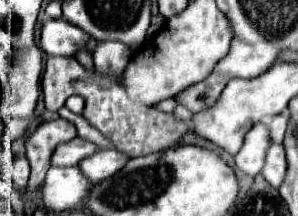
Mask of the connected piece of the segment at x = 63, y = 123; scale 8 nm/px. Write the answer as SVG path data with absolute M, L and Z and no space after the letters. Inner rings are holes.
M56 118L50 122L44 122L38 126L38 130L26 140L26 158L30 162L32 174L26 188L26 200L32 200L32 196L40 190L46 172L50 170L50 158L58 144L70 142L76 138L76 128L72 122L64 118Z

